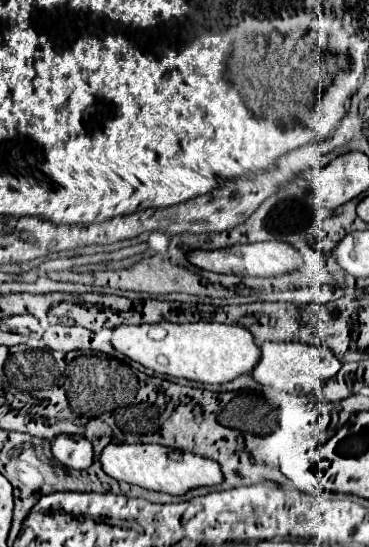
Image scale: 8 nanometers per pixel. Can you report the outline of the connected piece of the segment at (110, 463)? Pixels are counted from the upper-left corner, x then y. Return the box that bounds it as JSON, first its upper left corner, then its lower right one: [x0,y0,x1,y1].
[102,443,224,495]

